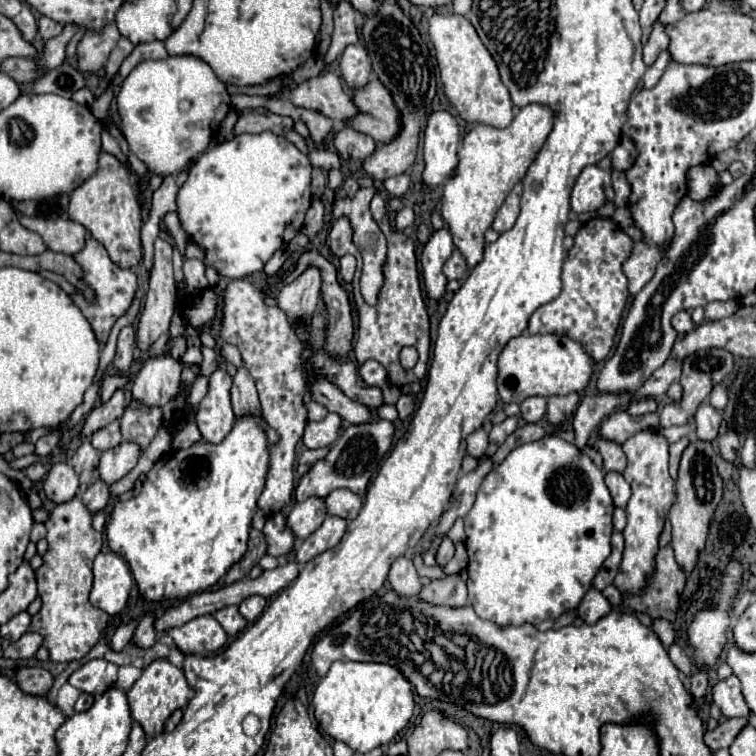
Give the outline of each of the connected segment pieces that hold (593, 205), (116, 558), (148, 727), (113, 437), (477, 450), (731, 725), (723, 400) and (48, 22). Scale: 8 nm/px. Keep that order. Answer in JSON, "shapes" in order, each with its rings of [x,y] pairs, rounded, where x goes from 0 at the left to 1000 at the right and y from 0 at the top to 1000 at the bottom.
{"shapes":[[[[776,220],[758,246],[755,278],[769,283],[798,272],[803,243],[806,243],[806,228],[795,225],[792,220]]],[[[134,730],[123,743],[123,759],[120,799],[147,815],[160,810],[173,783],[173,754],[168,741],[149,730]]],[[[205,873],[192,886],[189,894],[176,905],[176,910],[168,915],[173,950],[181,952],[194,974],[205,974],[218,963],[221,950],[237,939],[245,937],[247,929],[255,923],[255,913],[247,907],[247,899],[242,894],[242,886],[229,881],[224,873]]],[[[152,556],[152,558],[147,558],[144,563],[139,563],[139,566],[128,569],[128,571],[123,574],[123,579],[120,579],[120,587],[123,587],[123,590],[131,595],[131,598],[136,598],[136,595],[144,595],[144,593],[152,593],[152,590],[157,590],[157,587],[160,587],[157,558]]],[[[634,566],[618,579],[618,601],[636,608],[642,603],[642,595],[644,595],[644,571]]],[[[967,950],[954,955],[943,968],[933,971],[933,984],[940,992],[956,989],[956,987],[967,987],[967,981],[975,976],[978,966],[983,966],[983,960],[991,958],[991,950]]],[[[948,508],[948,511],[943,513],[940,524],[938,524],[938,534],[946,537],[946,542],[956,545],[956,540],[960,538],[962,533],[962,516],[959,516],[959,511],[956,511],[956,508]]],[[[54,21],[54,26],[52,26],[52,45],[54,45],[54,50],[57,50],[57,53],[65,53],[65,50],[78,48],[78,45],[81,45],[81,40],[83,40],[83,34],[81,34],[81,32],[75,32],[75,29],[73,29],[73,26],[67,26],[67,24]]]]}

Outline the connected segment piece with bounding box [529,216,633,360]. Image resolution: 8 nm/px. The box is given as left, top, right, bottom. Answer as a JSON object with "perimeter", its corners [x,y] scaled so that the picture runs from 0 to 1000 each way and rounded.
{"perimeter":[[[784,288],[766,302],[761,323],[745,347],[742,389],[710,407],[700,423],[700,442],[750,442],[763,450],[784,476],[800,476],[813,455],[813,442],[829,402],[829,365],[824,347],[837,333],[837,317],[808,291]]]}

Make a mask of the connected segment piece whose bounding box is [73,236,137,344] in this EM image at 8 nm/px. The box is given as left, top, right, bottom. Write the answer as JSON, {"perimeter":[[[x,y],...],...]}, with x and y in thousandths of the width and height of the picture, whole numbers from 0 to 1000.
{"perimeter":[[[115,312],[115,323],[112,328],[97,339],[107,354],[110,354],[110,362],[112,362],[112,370],[115,376],[126,384],[128,389],[128,402],[115,402],[110,392],[99,392],[97,389],[97,397],[99,402],[107,407],[107,413],[112,415],[112,421],[120,426],[120,434],[128,444],[128,450],[136,455],[142,452],[144,447],[144,439],[149,434],[149,429],[155,426],[155,421],[173,405],[173,397],[179,392],[179,384],[181,384],[181,362],[176,357],[165,357],[165,354],[157,354],[147,347],[142,331],[136,328],[136,323],[131,323],[126,315]]]}

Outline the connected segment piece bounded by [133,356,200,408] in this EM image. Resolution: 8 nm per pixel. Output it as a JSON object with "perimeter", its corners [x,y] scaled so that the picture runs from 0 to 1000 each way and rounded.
{"perimeter":[[[224,471],[194,476],[176,503],[176,529],[189,532],[192,537],[218,537],[231,526],[245,487],[262,495],[265,483],[245,483]]]}

